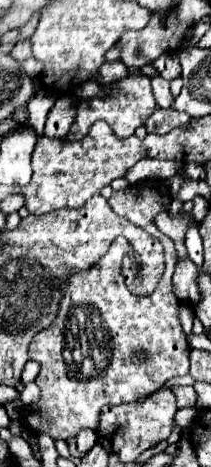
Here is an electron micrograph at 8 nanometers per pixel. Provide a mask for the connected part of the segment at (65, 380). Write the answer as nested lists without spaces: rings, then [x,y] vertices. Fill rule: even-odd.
[[[164,181],[138,183],[138,185],[128,187],[126,191],[114,191],[112,197],[108,199],[108,203],[116,215],[124,215],[128,221],[140,225],[144,231],[148,231],[152,237],[156,237],[162,243],[164,257],[166,257],[164,275],[152,295],[138,297],[128,289],[128,285],[124,283],[124,277],[122,277],[124,253],[122,255],[108,253],[90,271],[72,275],[68,279],[68,287],[60,301],[60,311],[58,311],[54,323],[48,329],[40,331],[30,343],[30,359],[38,361],[42,367],[36,377],[36,385],[40,387],[40,399],[36,403],[24,405],[24,415],[22,415],[22,423],[26,425],[26,429],[30,433],[48,435],[52,439],[66,441],[84,427],[96,429],[96,425],[100,421],[100,411],[104,405],[120,405],[120,403],[136,401],[144,395],[158,391],[168,379],[188,373],[190,347],[186,343],[186,349],[184,349],[186,335],[178,321],[180,303],[172,293],[172,273],[174,273],[174,263],[176,263],[176,249],[174,249],[174,241],[170,237],[166,237],[164,233],[160,233],[158,227],[154,225],[154,217],[160,211],[166,211],[170,207],[170,201],[172,201],[172,197],[170,197],[170,191],[164,185]],[[136,347],[154,347],[154,357],[150,357],[148,361],[144,361],[140,365],[132,363],[130,355],[136,351]]]

